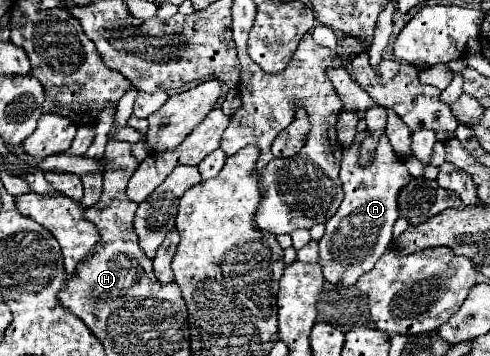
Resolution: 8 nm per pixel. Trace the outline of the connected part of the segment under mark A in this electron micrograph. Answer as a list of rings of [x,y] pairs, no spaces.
[[[383,134],[374,152],[374,158],[365,167],[359,165],[360,147],[343,149],[339,178],[344,199],[338,212],[326,222],[326,234],[320,244],[320,266],[330,284],[352,286],[362,274],[374,268],[380,256],[392,244],[392,228],[398,220],[398,194],[410,182],[404,160],[396,156],[386,134]]]

